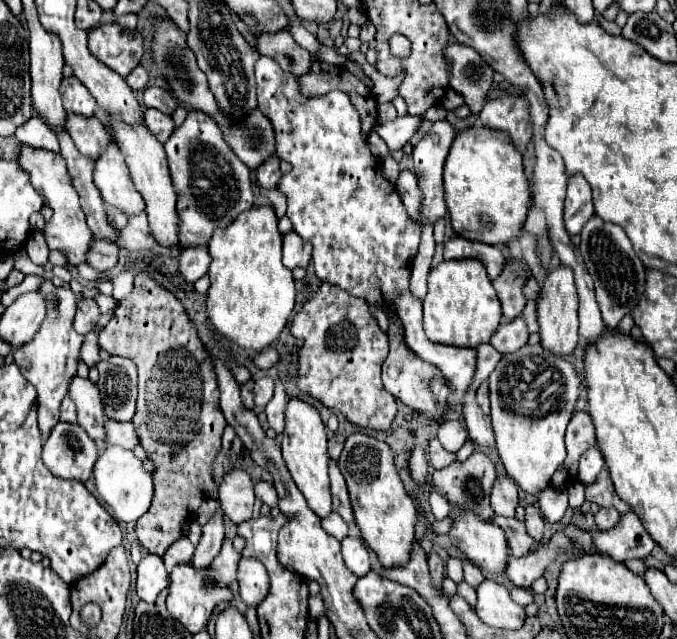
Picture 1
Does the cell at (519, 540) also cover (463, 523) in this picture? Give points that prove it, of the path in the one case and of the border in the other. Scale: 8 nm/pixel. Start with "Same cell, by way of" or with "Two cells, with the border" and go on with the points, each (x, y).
Two cells, with the border (491, 520), (495, 525), (498, 525), (505, 532), (506, 540), (508, 541), (512, 554)

